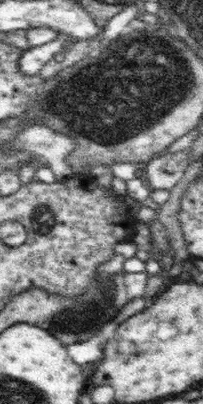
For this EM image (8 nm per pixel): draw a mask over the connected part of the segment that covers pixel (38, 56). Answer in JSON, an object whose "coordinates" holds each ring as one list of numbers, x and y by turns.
{"coordinates":[[57,33,56,39,50,43,44,43,36,47,31,47,20,56,19,70,26,75,36,75,40,73,42,67,56,55,62,52,64,43,72,40,72,37,65,33]]}

